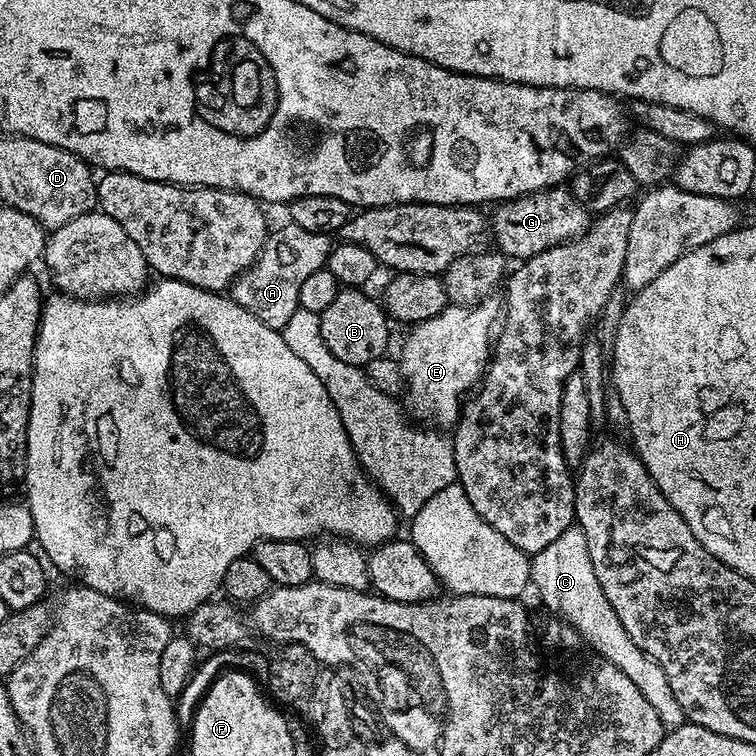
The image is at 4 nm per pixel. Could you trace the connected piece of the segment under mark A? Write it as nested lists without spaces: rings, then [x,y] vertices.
[[[291,222],[285,228],[269,231],[268,241],[249,268],[233,282],[230,295],[242,310],[250,310],[258,322],[281,330],[286,326],[294,312],[300,309],[298,293],[302,291],[305,279],[314,270],[325,267],[328,255],[332,253],[334,240],[329,233],[302,230],[302,226]]]

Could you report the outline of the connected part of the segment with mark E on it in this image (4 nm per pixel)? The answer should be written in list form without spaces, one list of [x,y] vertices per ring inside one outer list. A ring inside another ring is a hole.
[[[489,298],[473,308],[449,303],[442,314],[411,325],[412,333],[405,338],[398,359],[408,396],[406,408],[413,421],[421,420],[419,423],[424,426],[455,425],[466,397],[484,379],[494,351],[494,333],[501,320],[501,301],[499,304],[496,298]]]

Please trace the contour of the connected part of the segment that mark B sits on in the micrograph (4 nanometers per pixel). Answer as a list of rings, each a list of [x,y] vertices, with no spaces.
[[[344,288],[326,306],[326,310],[319,313],[323,341],[330,348],[335,357],[343,362],[366,366],[374,362],[374,358],[385,355],[388,348],[388,324],[390,317],[381,301],[367,296],[360,288]]]

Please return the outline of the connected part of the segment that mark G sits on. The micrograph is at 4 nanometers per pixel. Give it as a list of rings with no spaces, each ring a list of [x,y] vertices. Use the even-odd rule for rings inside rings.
[[[557,186],[555,188],[544,188],[540,192],[532,192],[529,196],[519,196],[516,200],[506,200],[495,205],[494,211],[496,213],[493,216],[490,216],[490,232],[493,232],[496,235],[496,244],[495,247],[499,251],[503,252],[505,257],[513,258],[512,256],[517,256],[517,261],[523,262],[531,258],[531,256],[537,256],[539,252],[544,252],[547,248],[553,248],[559,244],[564,244],[567,240],[574,240],[577,236],[582,235],[582,233],[588,229],[590,223],[590,208],[589,205],[583,204],[576,195],[571,192],[567,187]]]

